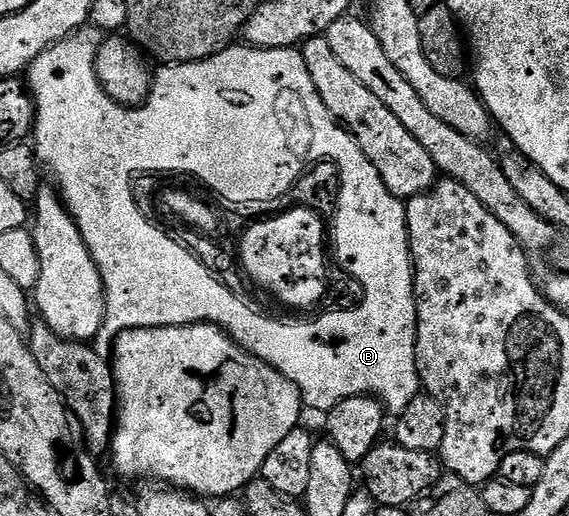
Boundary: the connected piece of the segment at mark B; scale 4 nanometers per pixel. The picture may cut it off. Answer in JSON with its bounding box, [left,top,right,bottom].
[28,32,420,416]

